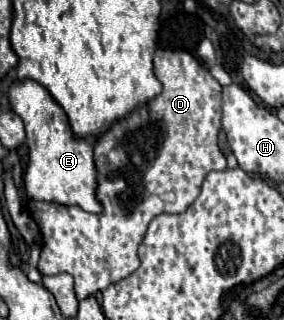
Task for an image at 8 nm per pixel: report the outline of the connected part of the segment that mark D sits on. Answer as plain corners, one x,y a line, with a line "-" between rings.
156,49
154,53
154,73
158,77
158,81
162,83
162,93
156,95
154,99
150,99
148,103
142,103
138,105
130,115
126,115
124,119
118,119
112,123
112,127
108,131
104,131
100,137
96,137
94,141
94,165
96,165
96,173
98,173
98,183
96,183
96,199
102,203
104,211
102,215
100,213
86,213
82,211
82,207
78,205
60,205
60,203
46,203
46,201
28,201
28,211
30,211
30,217
36,221
38,225
38,231
40,231
40,237
42,237
42,245
40,245
40,261
38,261
38,269
42,275
58,275
58,273
70,273
74,277
74,289
76,289
76,297
82,301
82,299
88,299
90,295
96,295
100,291
104,291
108,285
112,283
118,283
120,279
128,277
132,271
136,271
140,267
140,259
138,259
138,245
142,243
144,235
146,235
146,229
148,229
148,223
156,217
156,215
162,215
162,213
182,213
186,211
186,207
190,207
190,203
194,203
194,199
200,195
200,187
202,187
202,181
204,177
210,173
210,171
224,171
226,169
226,157
222,155
220,147
218,147
218,133
220,133
220,127
222,127
222,87
220,83
210,75
210,71
198,63
198,59
188,53
188,51
182,51
182,49

